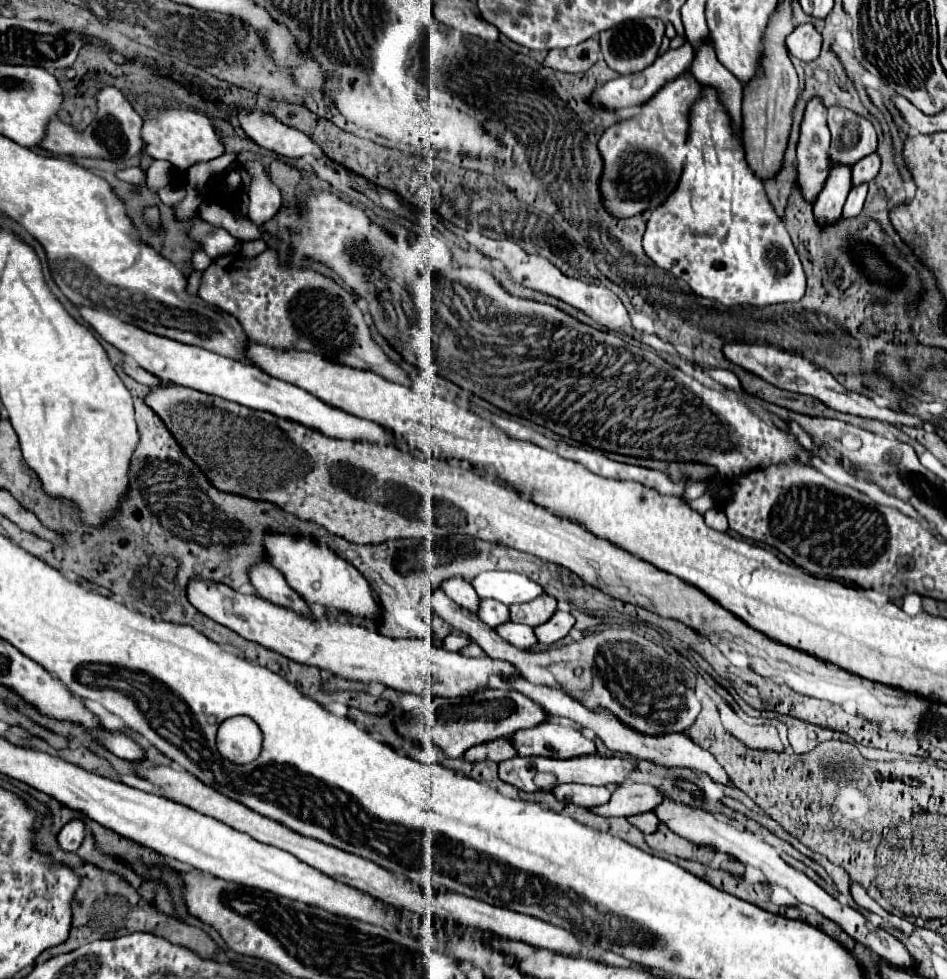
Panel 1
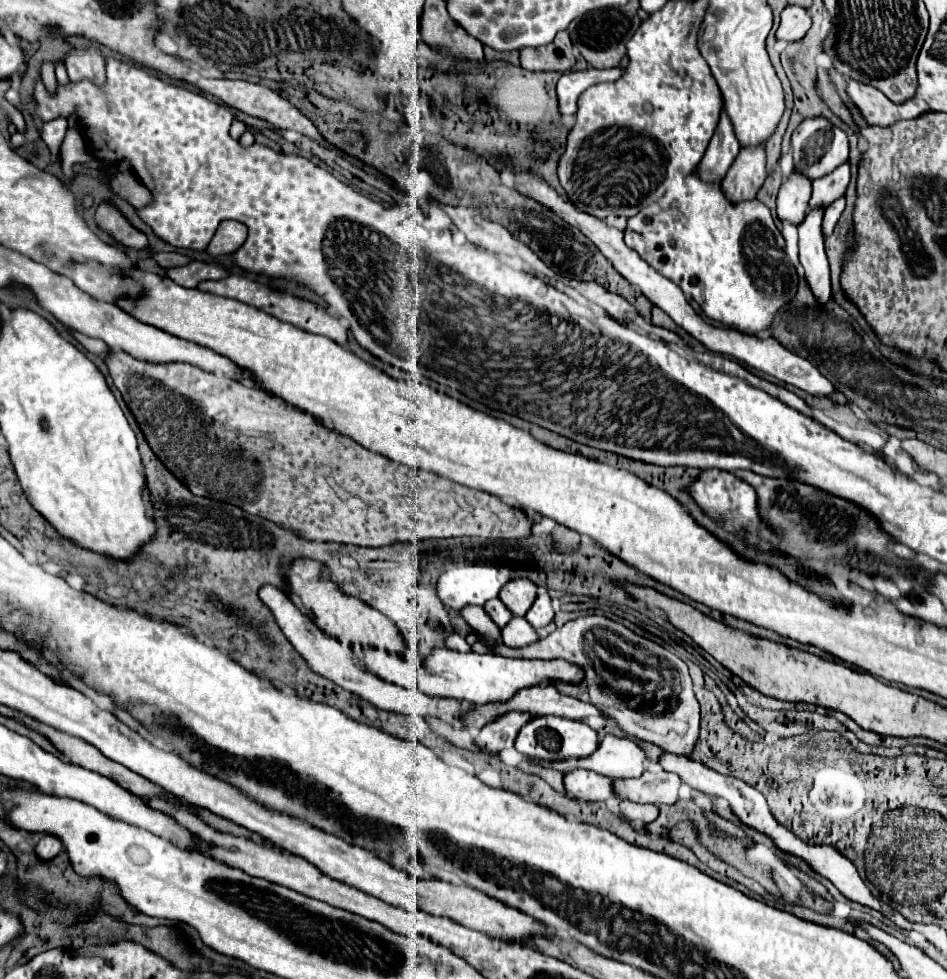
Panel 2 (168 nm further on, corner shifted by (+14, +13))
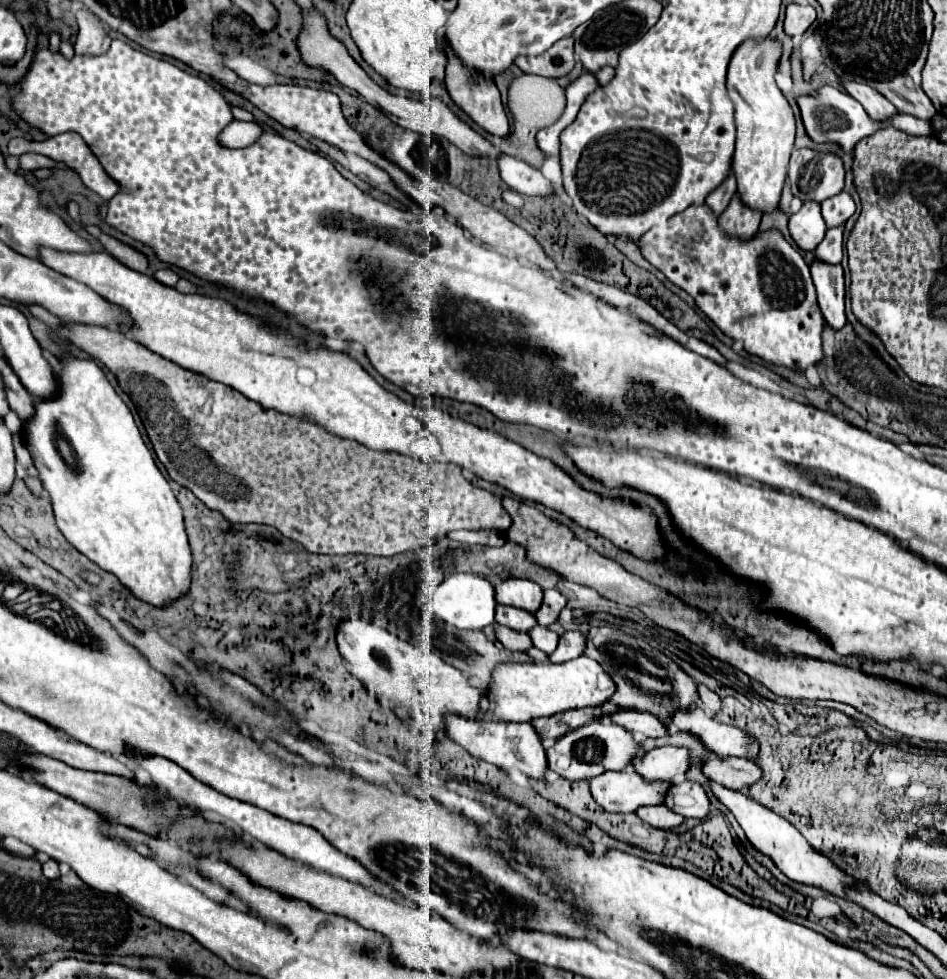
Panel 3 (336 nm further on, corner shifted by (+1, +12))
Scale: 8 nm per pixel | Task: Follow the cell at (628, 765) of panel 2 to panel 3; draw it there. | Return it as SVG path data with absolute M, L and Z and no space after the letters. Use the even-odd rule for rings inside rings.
M659 747L637 755L631 769L645 781L671 781L689 767L689 753L683 747Z

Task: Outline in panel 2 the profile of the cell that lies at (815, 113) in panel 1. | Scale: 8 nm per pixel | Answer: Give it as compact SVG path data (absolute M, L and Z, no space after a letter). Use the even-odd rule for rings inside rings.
M792 172L788 182L782 184L778 194L778 218L782 222L790 222L794 226L804 222L804 214L808 212L812 184L806 176Z

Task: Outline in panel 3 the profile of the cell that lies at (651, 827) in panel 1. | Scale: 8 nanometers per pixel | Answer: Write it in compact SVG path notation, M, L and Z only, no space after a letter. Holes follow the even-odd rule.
M665 805L639 807L635 813L639 815L639 819L641 819L641 821L645 821L645 823L649 823L649 825L657 827L657 829L667 829L667 831L669 831L669 829L673 829L673 827L677 827L677 825L681 825L681 821L683 821L683 817L681 817L681 815L673 813L673 811L671 811L671 809L667 809Z

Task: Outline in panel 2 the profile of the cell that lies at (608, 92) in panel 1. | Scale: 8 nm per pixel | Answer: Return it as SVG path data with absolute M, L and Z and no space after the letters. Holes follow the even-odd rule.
M586 68L580 72L568 72L562 74L558 80L558 108L562 116L574 116L576 112L576 102L578 96L600 82L614 82L616 78L622 76L624 70L620 68L608 68L608 70L596 70L596 68Z

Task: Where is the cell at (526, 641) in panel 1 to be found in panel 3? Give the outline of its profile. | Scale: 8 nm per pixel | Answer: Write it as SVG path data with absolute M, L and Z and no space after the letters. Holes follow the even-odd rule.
M535 625L531 631L529 631L529 637L533 641L533 645L541 651L545 651L547 655L553 653L557 649L557 641L559 641L559 635L547 627L541 627L541 625Z

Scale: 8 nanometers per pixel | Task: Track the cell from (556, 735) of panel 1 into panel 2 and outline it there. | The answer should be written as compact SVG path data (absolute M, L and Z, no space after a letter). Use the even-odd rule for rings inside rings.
M538 716L520 730L520 736L516 738L516 750L536 762L564 762L590 756L596 750L596 742L596 730L584 722L566 720L560 716Z

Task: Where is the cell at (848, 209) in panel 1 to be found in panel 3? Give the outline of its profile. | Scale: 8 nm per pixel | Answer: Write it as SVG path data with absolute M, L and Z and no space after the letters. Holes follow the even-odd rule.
M845 225L827 229L823 241L821 241L819 247L815 249L815 255L821 257L821 261L841 263L841 255L843 255L843 227L845 227Z

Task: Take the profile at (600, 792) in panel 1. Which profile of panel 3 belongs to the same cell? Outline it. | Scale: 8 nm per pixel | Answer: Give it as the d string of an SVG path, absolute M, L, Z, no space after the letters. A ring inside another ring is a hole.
M605 771L593 779L589 779L591 795L593 799L609 813L631 813L637 811L641 805L657 805L663 803L661 797L665 795L665 789L669 789L669 781L643 781L637 773L633 771Z

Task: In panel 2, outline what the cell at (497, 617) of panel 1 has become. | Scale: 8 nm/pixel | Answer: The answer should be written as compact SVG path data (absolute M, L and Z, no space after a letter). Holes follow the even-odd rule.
M498 598L488 600L488 604L484 604L484 610L490 614L490 618L492 618L500 628L504 628L504 624L508 624L508 622L512 620L512 612L510 612Z

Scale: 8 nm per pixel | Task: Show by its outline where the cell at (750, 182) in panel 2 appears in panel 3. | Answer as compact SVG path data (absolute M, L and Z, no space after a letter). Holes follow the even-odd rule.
M735 193L727 209L721 213L721 227L729 235L743 235L749 237L759 229L761 223L761 211L751 209L741 201L741 195Z

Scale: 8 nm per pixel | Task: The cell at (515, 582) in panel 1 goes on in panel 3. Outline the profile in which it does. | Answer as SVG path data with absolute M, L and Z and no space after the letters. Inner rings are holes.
M455 573L445 579L433 593L435 615L459 629L483 629L495 623L495 607L495 585L477 573Z

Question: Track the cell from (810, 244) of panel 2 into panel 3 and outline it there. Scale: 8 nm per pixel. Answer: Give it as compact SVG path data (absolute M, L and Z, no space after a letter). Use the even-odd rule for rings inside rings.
M813 257L811 263L813 283L819 295L819 307L825 321L833 329L841 329L845 325L845 285L843 285L843 267L823 263Z

